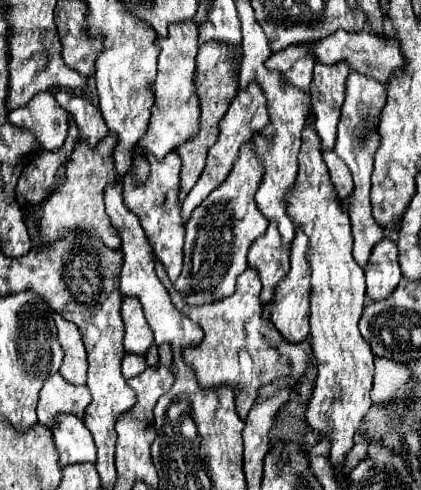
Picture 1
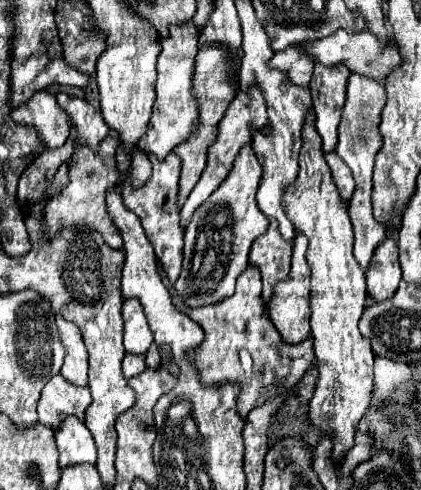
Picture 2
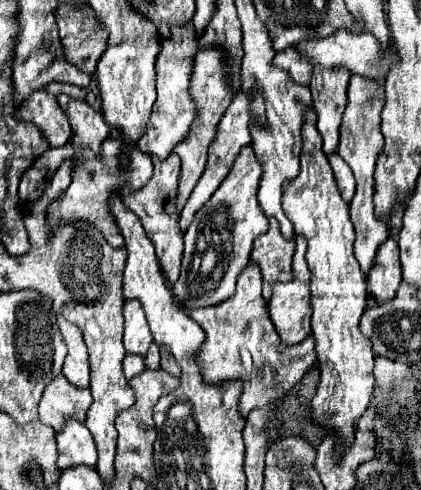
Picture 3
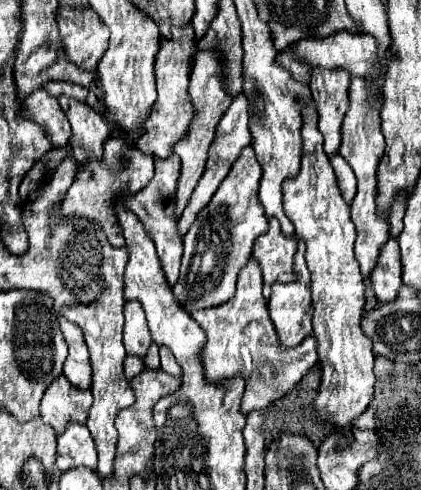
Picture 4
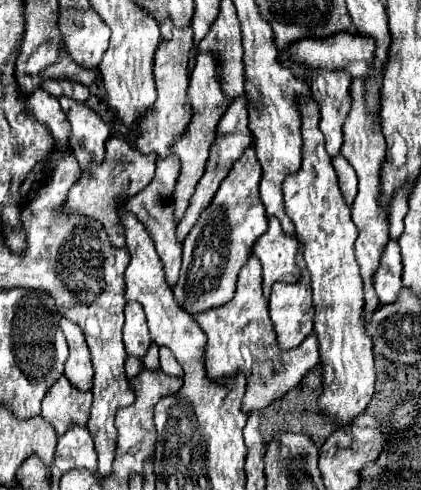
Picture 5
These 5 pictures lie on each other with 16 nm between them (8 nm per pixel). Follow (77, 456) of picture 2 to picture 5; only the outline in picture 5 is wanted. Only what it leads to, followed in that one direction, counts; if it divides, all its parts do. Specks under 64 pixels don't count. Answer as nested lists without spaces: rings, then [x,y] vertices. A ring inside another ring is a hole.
[[[70,424],[68,430],[58,436],[54,468],[58,474],[74,468],[86,468],[90,472],[96,472],[96,450],[86,426]]]

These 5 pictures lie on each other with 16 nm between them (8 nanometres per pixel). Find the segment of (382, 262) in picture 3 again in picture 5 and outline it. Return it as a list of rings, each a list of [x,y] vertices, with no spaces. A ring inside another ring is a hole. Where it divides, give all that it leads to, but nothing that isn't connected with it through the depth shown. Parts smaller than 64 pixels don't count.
[[[390,240],[384,246],[380,266],[372,276],[372,286],[382,304],[396,300],[402,288],[402,262],[400,262],[400,246],[396,240]]]

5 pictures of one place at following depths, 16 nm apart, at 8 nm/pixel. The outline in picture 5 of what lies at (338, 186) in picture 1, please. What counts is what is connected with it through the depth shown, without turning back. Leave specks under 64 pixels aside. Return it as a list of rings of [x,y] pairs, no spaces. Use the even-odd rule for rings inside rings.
[[[334,156],[332,166],[338,174],[338,184],[340,184],[344,200],[352,204],[352,196],[356,196],[356,174],[352,172],[352,166],[342,156]]]

